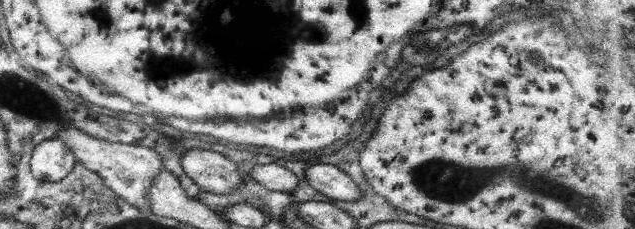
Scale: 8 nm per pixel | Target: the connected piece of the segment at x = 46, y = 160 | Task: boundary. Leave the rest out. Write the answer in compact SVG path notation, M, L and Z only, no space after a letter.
M51 137L34 147L30 155L30 174L38 182L55 183L69 175L76 163L68 148Z

